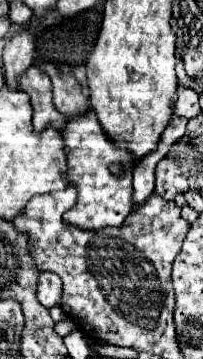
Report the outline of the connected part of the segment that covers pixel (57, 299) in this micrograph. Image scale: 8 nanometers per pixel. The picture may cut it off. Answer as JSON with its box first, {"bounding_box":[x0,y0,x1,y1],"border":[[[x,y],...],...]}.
{"bounding_box":[37,273,61,309],"border":[[[41,273],[37,297],[43,307],[51,309],[55,305],[61,305],[61,279],[55,273]]]}

